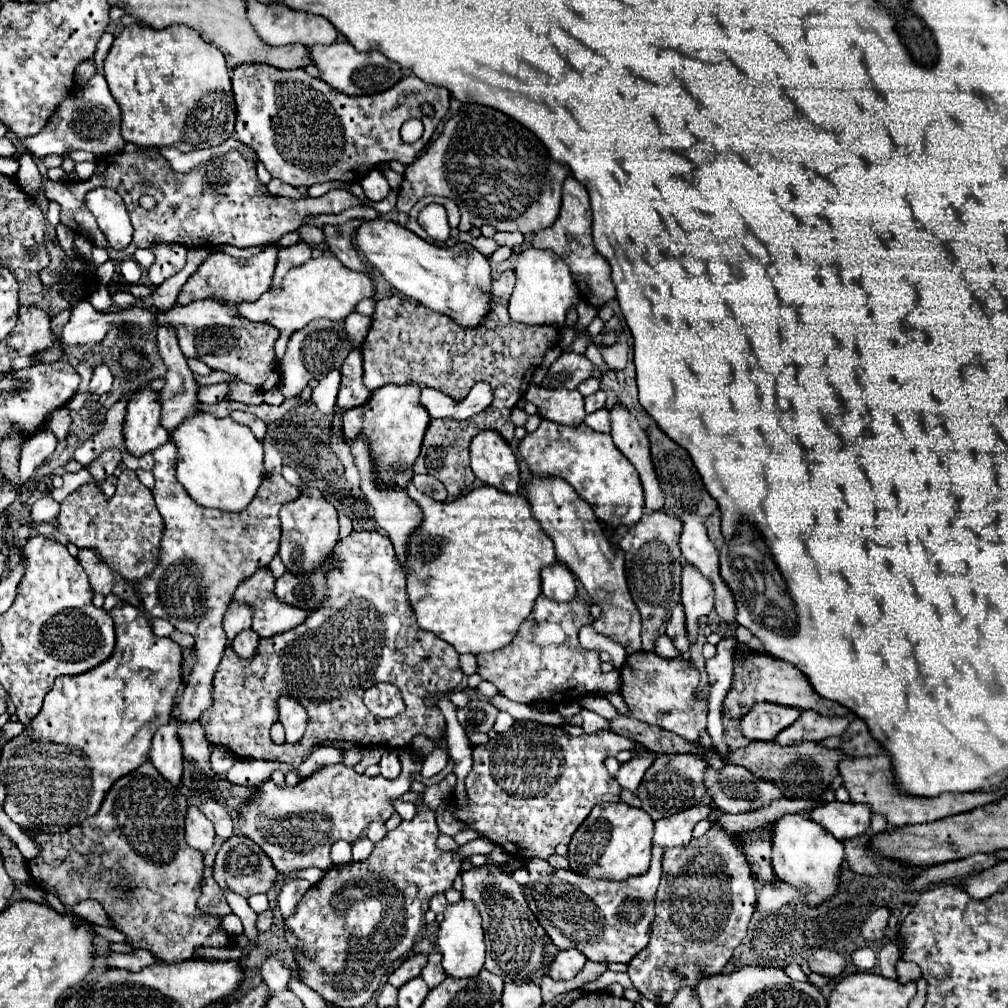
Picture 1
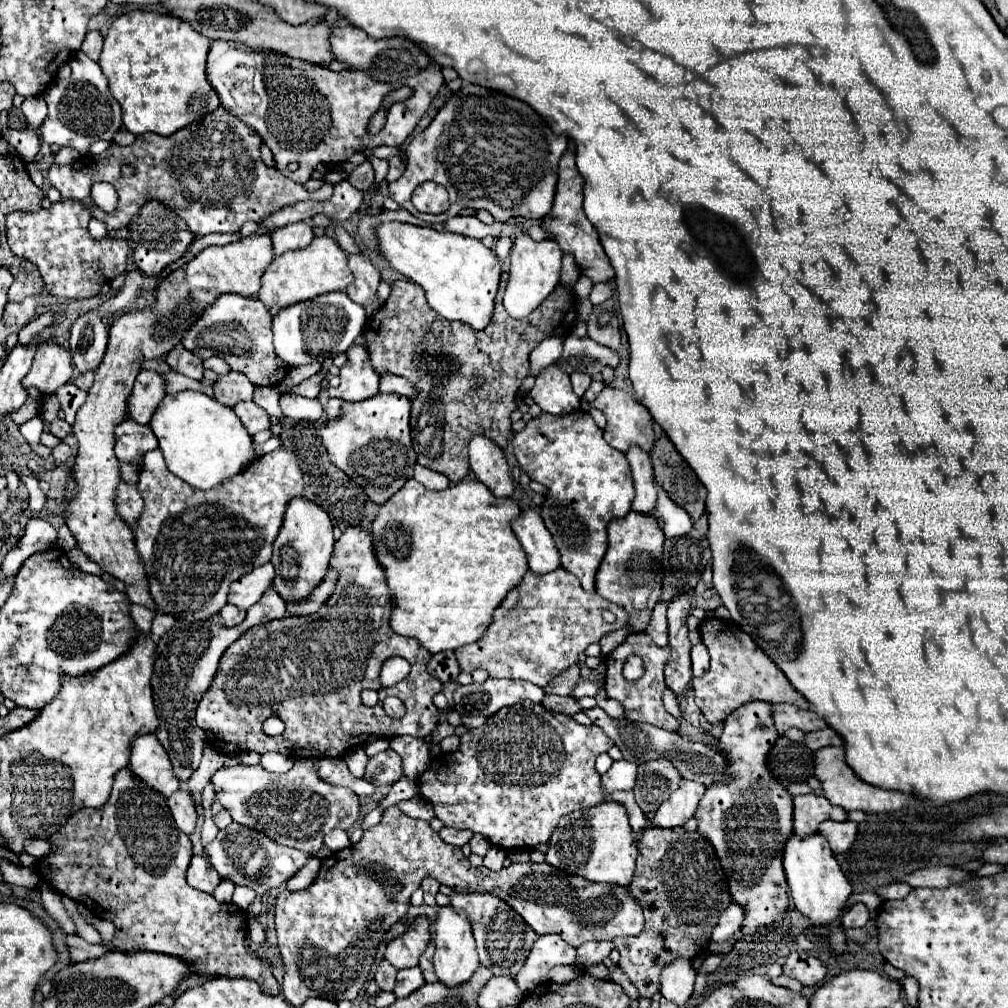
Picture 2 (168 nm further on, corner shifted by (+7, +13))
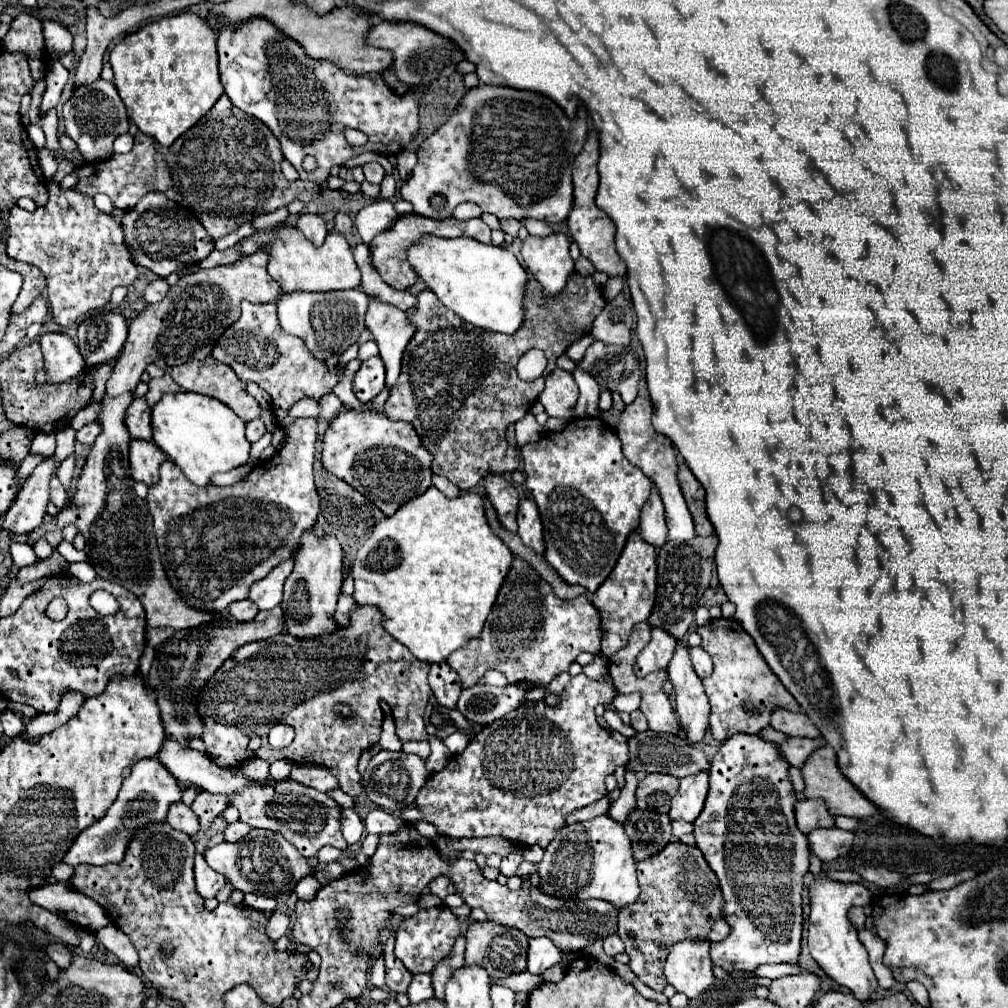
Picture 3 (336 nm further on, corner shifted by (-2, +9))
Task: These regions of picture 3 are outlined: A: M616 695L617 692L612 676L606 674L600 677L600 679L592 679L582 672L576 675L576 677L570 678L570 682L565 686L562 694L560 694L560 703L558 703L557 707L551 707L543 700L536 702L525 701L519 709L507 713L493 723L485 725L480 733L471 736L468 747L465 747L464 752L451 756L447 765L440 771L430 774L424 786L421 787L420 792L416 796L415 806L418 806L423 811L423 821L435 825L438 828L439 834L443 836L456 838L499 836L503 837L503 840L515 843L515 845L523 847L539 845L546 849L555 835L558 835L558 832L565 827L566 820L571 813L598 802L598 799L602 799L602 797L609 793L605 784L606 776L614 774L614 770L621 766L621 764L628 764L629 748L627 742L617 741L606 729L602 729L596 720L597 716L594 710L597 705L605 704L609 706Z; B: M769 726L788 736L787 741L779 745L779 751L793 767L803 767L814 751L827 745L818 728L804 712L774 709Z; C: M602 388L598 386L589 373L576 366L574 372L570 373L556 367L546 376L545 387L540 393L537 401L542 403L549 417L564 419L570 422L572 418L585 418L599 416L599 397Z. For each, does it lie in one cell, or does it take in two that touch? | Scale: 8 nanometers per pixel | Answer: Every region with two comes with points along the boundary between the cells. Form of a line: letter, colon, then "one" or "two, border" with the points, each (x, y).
A: one
B: two, border (821, 736), (814, 738), (790, 736), (788, 738)
C: two, border (572, 373), (571, 375), (578, 388), (578, 396), (574, 407), (575, 417)

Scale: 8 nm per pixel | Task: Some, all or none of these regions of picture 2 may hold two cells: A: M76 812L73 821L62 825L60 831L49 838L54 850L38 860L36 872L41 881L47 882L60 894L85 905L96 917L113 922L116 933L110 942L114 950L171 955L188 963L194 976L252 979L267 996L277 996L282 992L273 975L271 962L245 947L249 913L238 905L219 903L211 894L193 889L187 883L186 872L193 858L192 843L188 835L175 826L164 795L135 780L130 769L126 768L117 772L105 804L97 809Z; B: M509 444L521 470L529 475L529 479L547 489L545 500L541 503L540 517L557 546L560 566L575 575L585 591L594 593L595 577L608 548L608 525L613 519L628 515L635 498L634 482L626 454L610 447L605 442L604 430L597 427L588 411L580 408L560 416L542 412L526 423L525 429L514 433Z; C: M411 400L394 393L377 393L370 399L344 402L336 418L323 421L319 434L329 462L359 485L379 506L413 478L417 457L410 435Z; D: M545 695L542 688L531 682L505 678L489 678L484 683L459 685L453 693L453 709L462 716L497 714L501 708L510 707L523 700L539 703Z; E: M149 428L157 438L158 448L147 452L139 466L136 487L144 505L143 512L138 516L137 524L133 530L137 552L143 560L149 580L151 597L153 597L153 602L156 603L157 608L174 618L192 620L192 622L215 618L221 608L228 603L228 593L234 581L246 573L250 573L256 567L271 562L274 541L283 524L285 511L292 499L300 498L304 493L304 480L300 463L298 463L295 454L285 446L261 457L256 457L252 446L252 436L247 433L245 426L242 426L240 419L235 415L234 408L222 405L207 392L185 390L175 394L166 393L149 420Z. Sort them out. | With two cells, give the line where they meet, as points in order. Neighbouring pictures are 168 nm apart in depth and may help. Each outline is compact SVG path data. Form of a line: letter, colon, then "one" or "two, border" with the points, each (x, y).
A: one
B: one
C: one
D: one
E: two, border (158, 447), (170, 472), (203, 490), (238, 473), (256, 457)

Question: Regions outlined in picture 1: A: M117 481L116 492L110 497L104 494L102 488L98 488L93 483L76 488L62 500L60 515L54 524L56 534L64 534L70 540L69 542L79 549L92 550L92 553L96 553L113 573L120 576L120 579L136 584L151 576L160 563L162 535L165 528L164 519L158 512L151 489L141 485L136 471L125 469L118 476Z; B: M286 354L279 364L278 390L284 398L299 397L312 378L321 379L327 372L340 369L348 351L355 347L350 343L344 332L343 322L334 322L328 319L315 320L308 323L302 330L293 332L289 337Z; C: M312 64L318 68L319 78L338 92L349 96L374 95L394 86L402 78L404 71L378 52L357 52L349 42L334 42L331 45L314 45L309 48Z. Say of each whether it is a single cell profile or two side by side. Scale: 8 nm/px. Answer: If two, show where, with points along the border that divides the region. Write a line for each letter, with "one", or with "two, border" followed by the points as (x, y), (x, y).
A: one
B: one
C: one

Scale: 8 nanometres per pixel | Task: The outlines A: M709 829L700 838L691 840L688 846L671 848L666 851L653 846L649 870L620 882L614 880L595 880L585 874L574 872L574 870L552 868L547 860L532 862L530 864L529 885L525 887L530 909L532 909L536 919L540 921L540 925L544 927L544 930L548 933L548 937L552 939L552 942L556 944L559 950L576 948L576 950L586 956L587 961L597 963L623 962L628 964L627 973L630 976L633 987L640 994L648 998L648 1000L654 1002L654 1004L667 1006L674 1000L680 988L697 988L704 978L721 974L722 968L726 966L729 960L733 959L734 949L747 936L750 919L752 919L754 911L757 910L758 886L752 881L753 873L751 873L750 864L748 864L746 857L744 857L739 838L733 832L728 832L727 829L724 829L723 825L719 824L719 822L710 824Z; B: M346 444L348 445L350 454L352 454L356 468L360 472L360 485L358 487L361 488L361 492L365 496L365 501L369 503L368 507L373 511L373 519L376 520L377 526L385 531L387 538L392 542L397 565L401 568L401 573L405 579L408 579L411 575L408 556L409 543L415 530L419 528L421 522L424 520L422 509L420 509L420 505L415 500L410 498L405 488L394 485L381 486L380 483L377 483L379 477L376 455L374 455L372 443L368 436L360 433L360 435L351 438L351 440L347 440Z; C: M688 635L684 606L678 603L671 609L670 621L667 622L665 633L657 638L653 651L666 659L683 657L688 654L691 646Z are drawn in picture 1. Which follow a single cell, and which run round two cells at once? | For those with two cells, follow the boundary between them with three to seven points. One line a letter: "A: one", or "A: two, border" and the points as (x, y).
A: two, border (665, 851), (660, 863), (662, 870), (654, 897), (654, 918), (649, 939), (627, 963)
B: one
C: two, border (664, 633), (673, 644), (684, 655)

